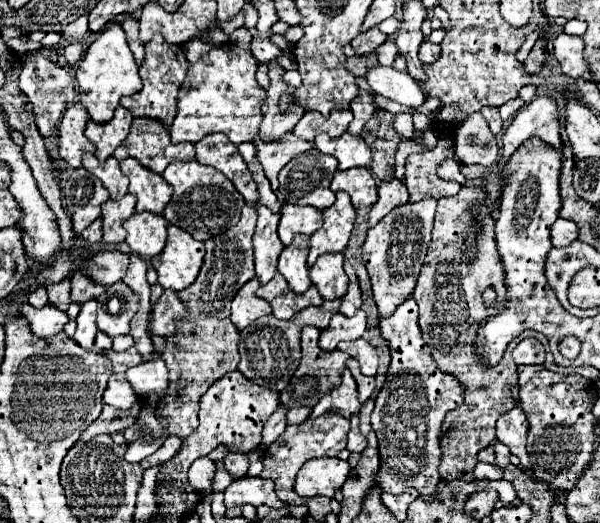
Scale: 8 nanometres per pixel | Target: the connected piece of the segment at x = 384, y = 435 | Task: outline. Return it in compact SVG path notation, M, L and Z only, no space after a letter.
M404 301L388 321L380 321L380 335L386 339L392 359L386 383L380 389L372 411L372 429L376 431L380 449L380 469L374 483L382 491L394 495L414 487L420 497L430 503L436 497L438 483L442 481L438 473L442 459L440 427L446 413L456 409L464 399L464 389L460 389L460 383L454 377L448 377L438 369L428 345L424 345L418 327L416 301Z

